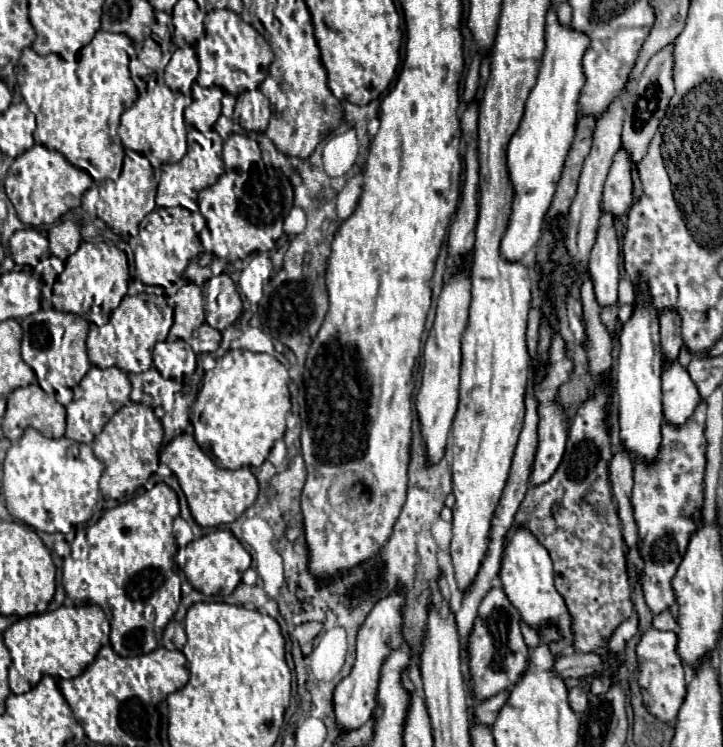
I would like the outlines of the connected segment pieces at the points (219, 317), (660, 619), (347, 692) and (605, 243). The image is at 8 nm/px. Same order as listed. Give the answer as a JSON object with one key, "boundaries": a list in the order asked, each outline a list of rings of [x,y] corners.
{"boundaries":[[[[222,273],[212,277],[203,286],[206,299],[206,323],[218,331],[230,327],[242,315],[242,299],[234,281]]],[[[664,611],[662,615],[656,615],[656,617],[654,617],[654,627],[660,629],[660,631],[674,631],[676,621],[674,621],[674,617],[670,615],[670,611]]],[[[394,593],[388,595],[386,599],[380,599],[374,607],[374,611],[366,617],[364,625],[358,631],[356,637],[356,663],[352,667],[352,673],[342,679],[336,685],[334,691],[334,711],[336,711],[336,723],[340,731],[352,731],[362,727],[374,713],[374,695],[378,689],[378,679],[380,679],[380,667],[382,659],[394,651],[396,647],[402,647],[404,637],[402,637],[402,615],[400,609],[404,605],[404,595]]],[[[602,215],[598,227],[598,243],[590,253],[590,277],[594,283],[594,295],[600,307],[610,307],[618,301],[618,281],[620,281],[620,251],[614,231],[614,223]]]]}

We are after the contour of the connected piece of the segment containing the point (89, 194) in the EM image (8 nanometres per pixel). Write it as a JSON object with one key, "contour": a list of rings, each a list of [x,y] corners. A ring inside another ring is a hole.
{"contour":[[[126,150],[120,179],[106,180],[100,186],[91,188],[84,194],[81,205],[90,216],[104,221],[114,233],[136,237],[140,222],[156,207],[155,198],[161,174],[162,171],[154,171],[144,155]],[[94,192],[98,194],[95,199]]]}

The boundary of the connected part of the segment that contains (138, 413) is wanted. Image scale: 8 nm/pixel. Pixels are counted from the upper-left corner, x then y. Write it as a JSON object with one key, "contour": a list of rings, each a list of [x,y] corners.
{"contour":[[[142,403],[124,405],[102,429],[100,435],[94,437],[92,451],[98,461],[104,463],[104,473],[100,479],[100,491],[104,499],[124,501],[130,499],[138,487],[142,487],[148,477],[159,467],[159,452],[163,442],[164,431],[161,421],[155,416],[153,409]]]}

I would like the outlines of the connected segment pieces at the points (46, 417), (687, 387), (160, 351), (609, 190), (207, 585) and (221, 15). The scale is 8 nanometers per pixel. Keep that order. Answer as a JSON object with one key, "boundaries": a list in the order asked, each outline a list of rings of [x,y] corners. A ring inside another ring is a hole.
{"boundaries":[[[[38,383],[17,388],[8,395],[1,428],[11,447],[22,439],[26,427],[38,429],[44,437],[62,437],[66,431],[66,409],[55,398],[48,397]],[[4,427],[10,427],[16,441],[6,437]]],[[[678,361],[670,365],[670,371],[662,373],[662,391],[664,391],[664,421],[676,427],[682,427],[694,413],[696,405],[702,401],[688,371],[680,367]]],[[[182,339],[158,343],[152,351],[152,359],[164,379],[184,379],[192,375],[197,366],[197,355]]],[[[618,151],[610,173],[604,183],[604,199],[602,211],[610,213],[614,221],[618,221],[632,205],[632,167],[626,159],[626,151]]],[[[216,529],[212,533],[202,535],[200,539],[180,548],[175,558],[178,568],[183,571],[192,587],[204,595],[230,595],[242,579],[242,573],[250,567],[250,553],[242,547],[242,543],[224,529]]],[[[230,9],[210,11],[204,19],[205,35],[196,44],[199,73],[196,82],[202,87],[216,86],[230,95],[256,89],[268,75],[268,67],[274,60],[268,42],[240,15]]]]}

